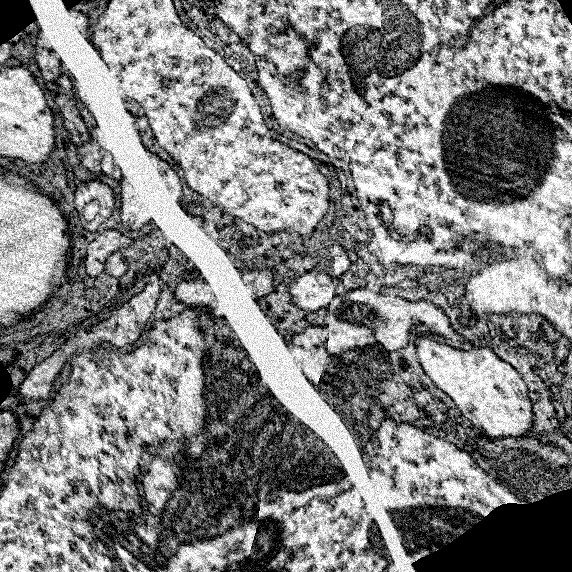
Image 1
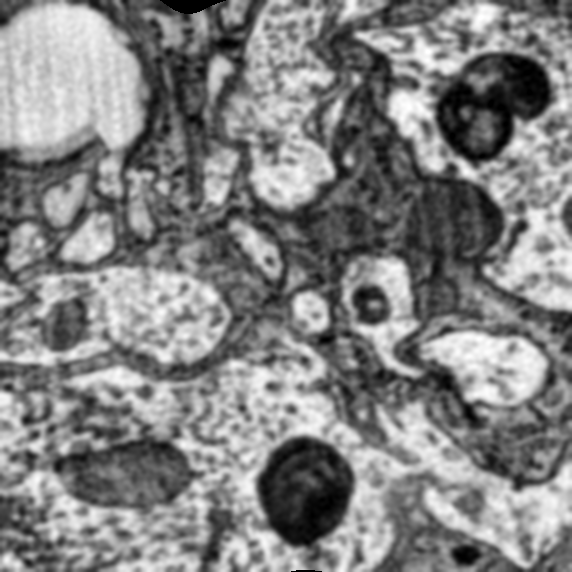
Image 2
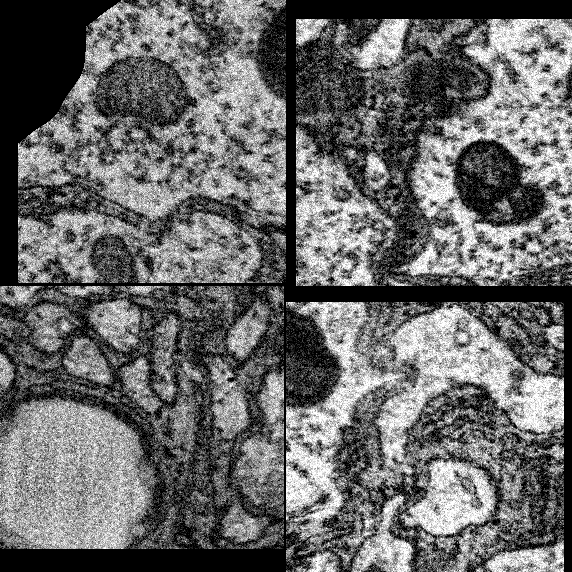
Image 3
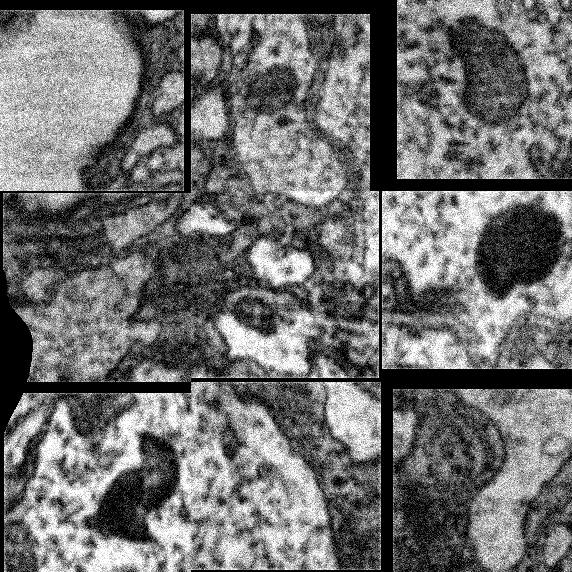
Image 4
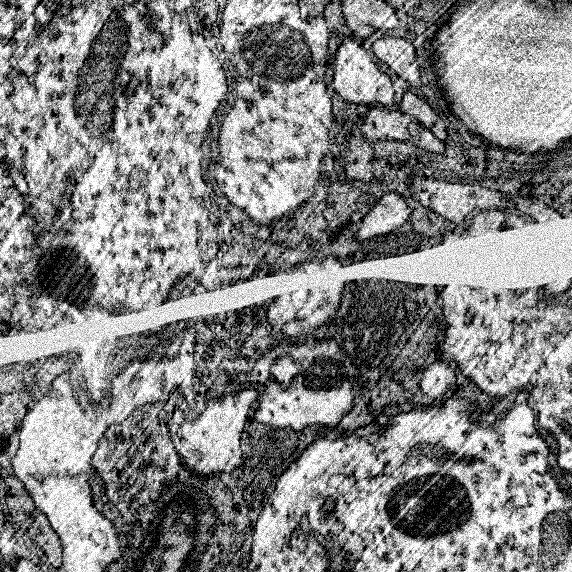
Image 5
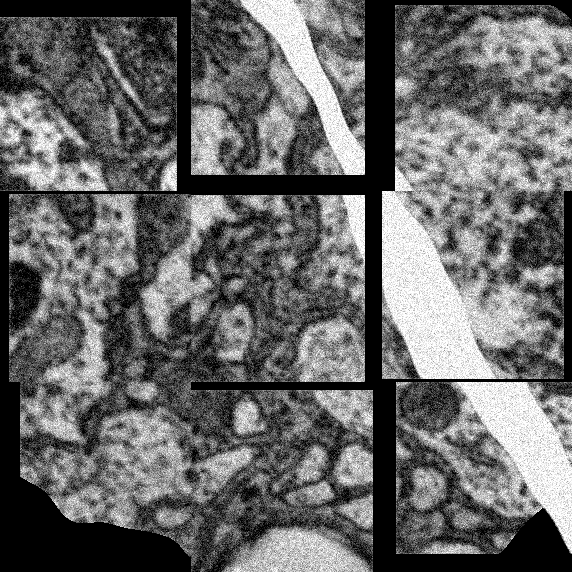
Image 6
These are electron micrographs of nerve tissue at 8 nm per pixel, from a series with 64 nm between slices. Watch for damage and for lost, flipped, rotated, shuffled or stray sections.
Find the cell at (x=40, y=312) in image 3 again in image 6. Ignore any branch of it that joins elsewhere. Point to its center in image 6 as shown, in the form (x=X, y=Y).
(x=430, y=485)

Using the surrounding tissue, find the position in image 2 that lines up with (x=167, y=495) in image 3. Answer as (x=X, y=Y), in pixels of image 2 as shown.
(x=160, y=91)

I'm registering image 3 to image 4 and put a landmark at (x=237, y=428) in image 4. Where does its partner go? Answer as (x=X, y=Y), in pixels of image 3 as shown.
(x=466, y=76)

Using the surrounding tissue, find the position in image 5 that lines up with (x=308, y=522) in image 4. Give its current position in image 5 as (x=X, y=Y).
(x=262, y=567)

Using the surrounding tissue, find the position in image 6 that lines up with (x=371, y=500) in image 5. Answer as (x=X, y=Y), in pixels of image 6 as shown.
(x=54, y=253)

